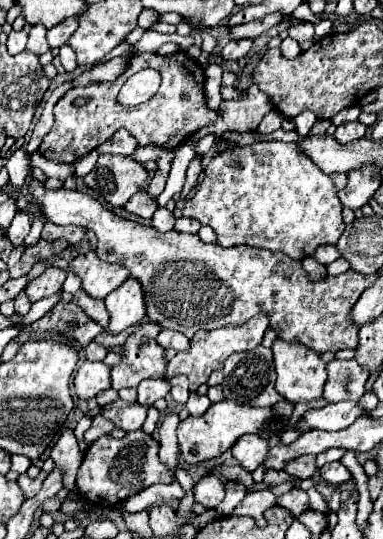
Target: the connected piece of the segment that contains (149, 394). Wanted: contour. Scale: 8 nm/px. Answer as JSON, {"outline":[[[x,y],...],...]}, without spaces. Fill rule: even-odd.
{"outline":[[[143,380],[137,390],[139,390],[137,402],[143,404],[143,406],[151,406],[159,398],[165,398],[169,394],[171,386],[169,386],[167,380]]]}

